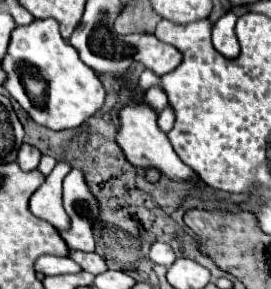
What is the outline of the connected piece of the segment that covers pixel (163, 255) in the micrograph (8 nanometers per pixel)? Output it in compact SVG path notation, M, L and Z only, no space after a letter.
M154 242L152 248L150 248L150 260L154 264L162 264L162 266L170 266L176 256L174 256L174 250L168 246L168 244L162 244L162 242Z

